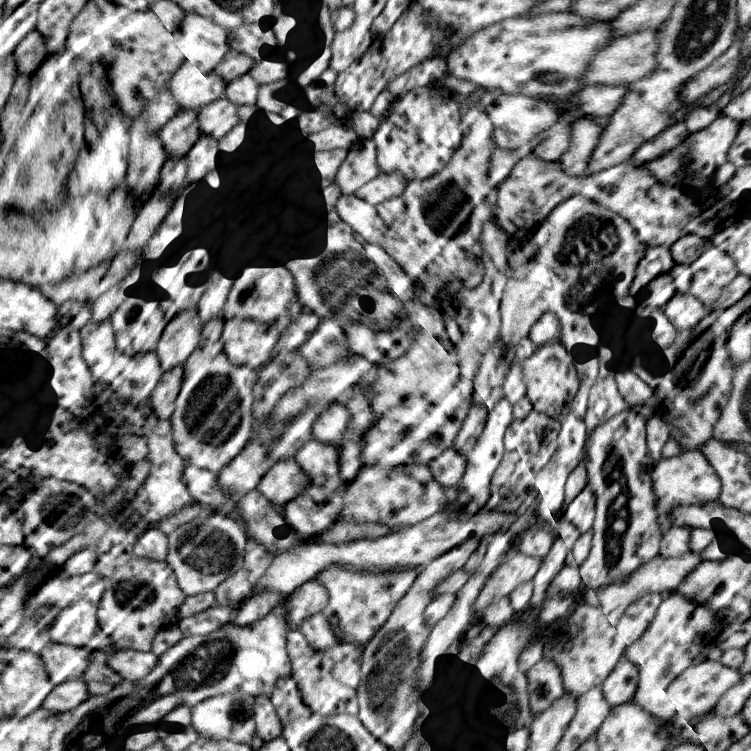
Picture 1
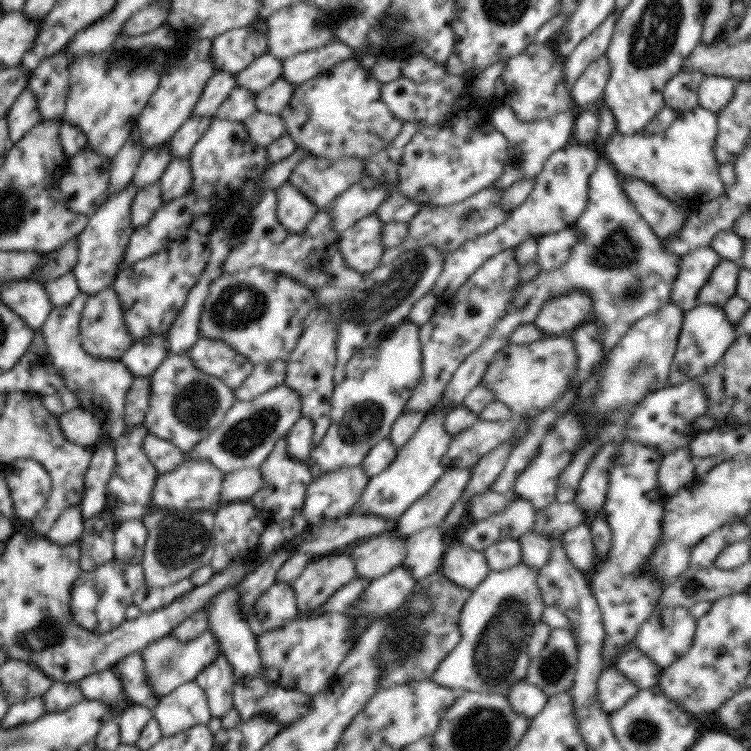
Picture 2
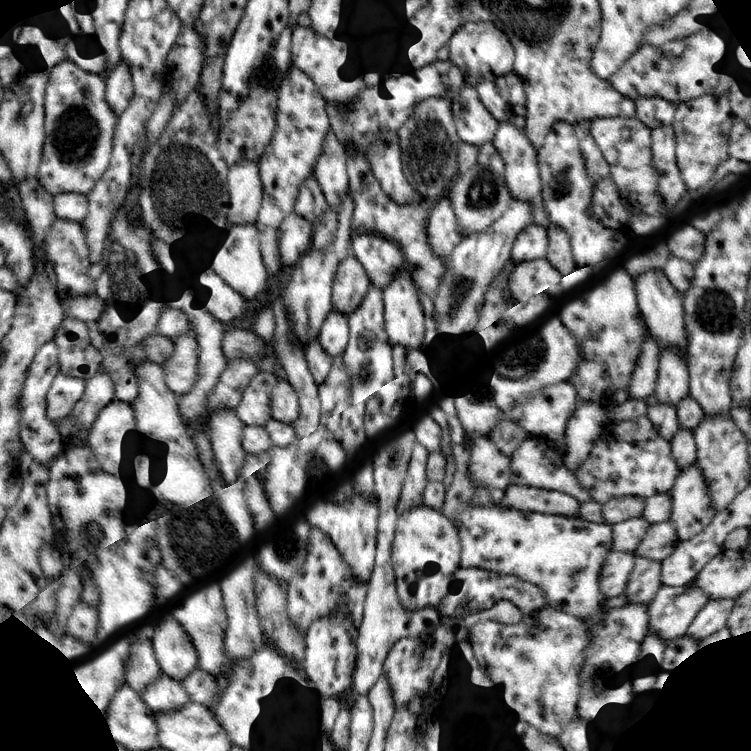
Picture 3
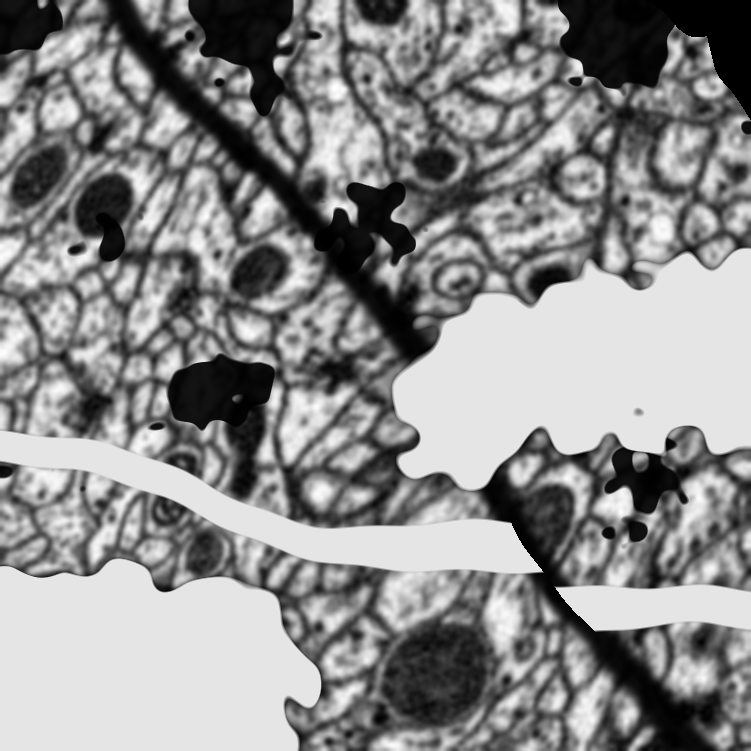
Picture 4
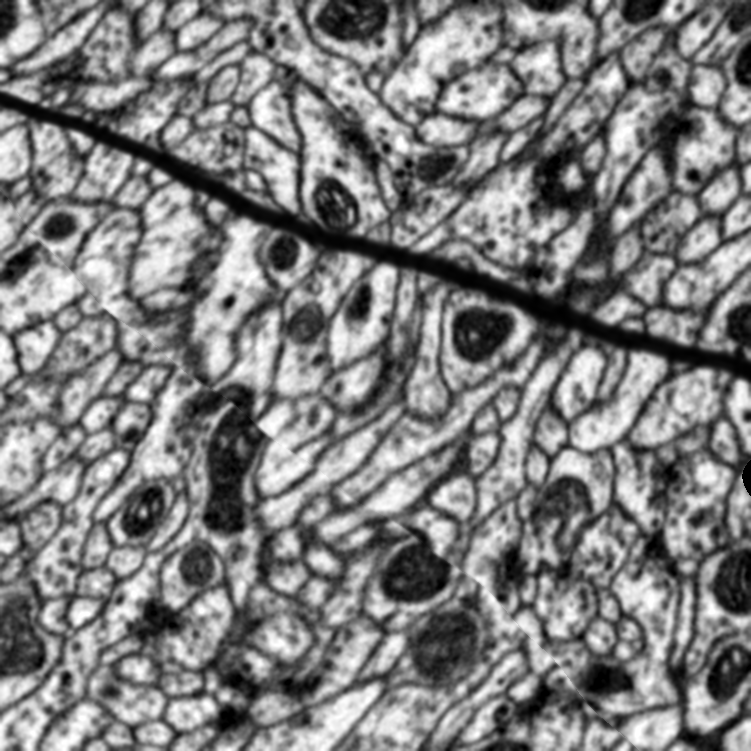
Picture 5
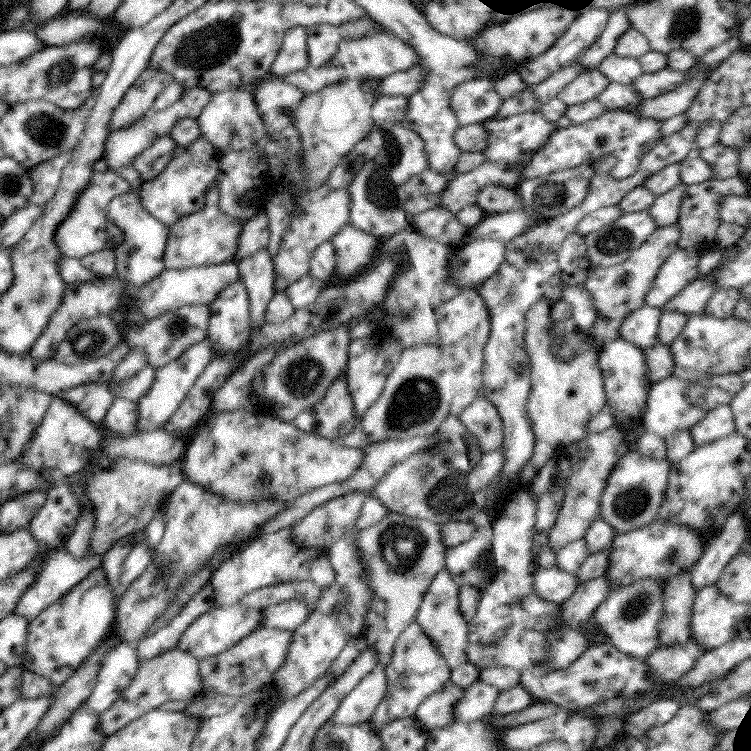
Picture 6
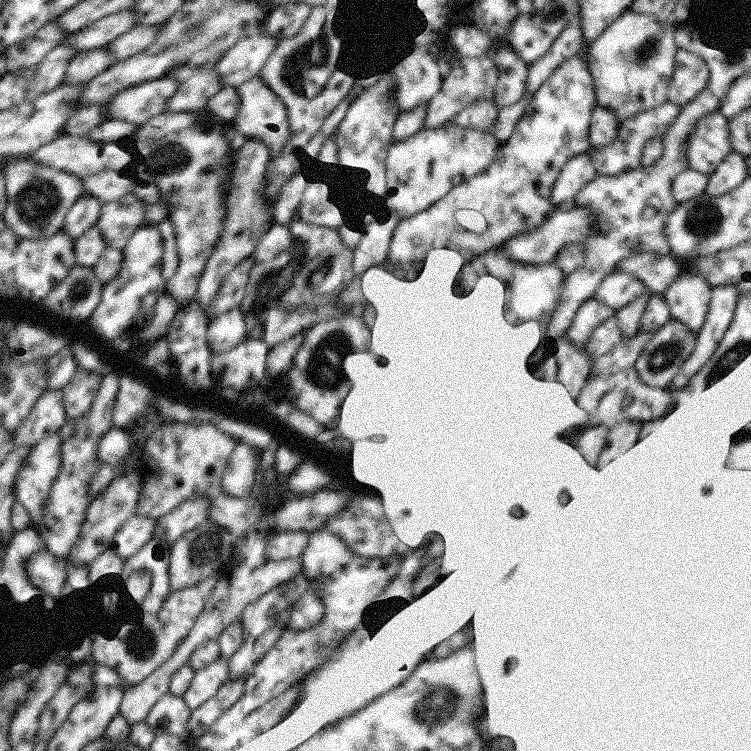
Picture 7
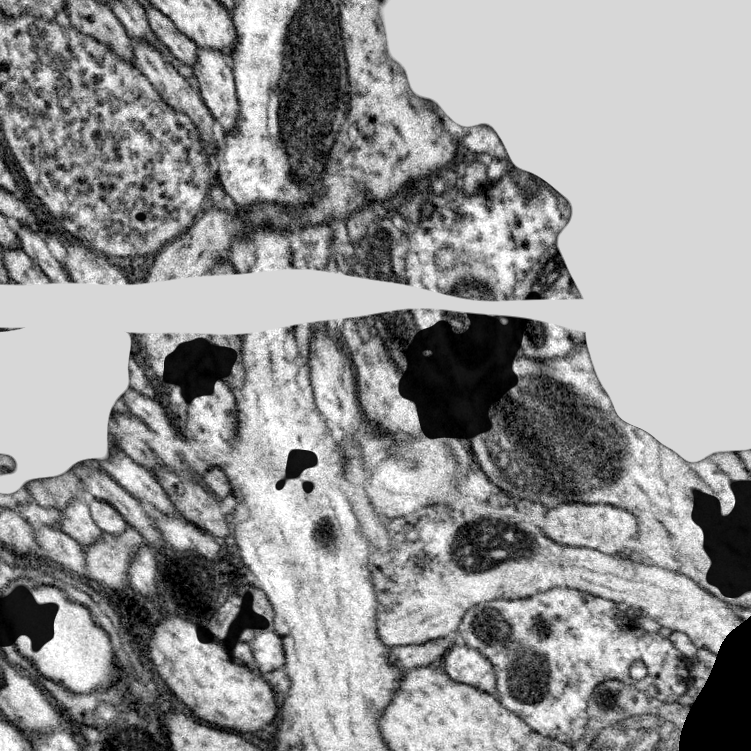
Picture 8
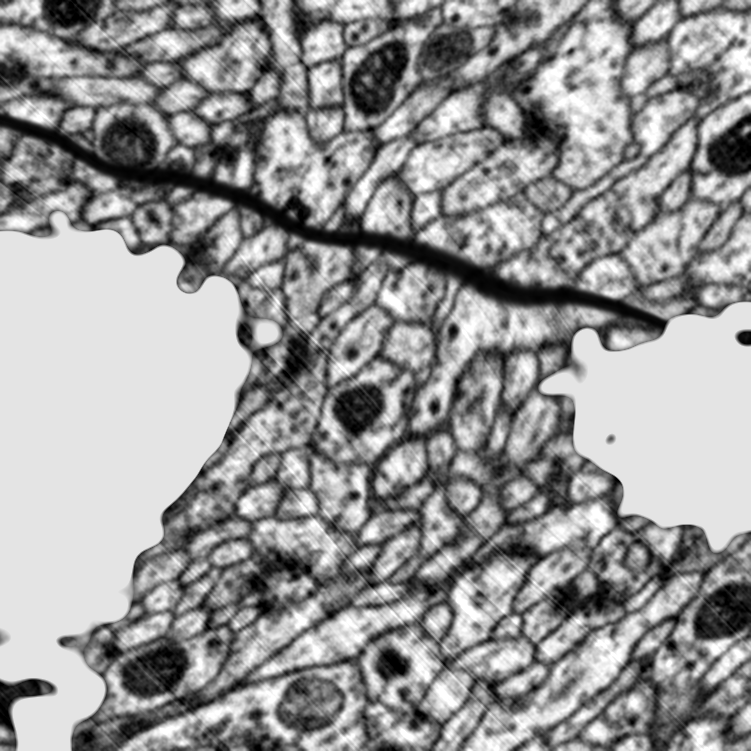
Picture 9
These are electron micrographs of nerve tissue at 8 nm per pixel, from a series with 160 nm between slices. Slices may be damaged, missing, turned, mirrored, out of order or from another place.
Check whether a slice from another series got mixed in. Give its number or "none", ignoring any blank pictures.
8

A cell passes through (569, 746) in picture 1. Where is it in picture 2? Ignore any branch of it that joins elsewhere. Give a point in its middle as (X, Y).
(615, 690)

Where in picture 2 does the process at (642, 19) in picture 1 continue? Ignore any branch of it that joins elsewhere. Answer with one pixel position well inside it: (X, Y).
(598, 43)

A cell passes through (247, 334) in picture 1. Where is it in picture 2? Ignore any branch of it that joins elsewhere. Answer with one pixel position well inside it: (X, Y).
(211, 356)

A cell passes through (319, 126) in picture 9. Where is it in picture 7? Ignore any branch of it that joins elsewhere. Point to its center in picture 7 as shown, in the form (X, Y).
(248, 220)

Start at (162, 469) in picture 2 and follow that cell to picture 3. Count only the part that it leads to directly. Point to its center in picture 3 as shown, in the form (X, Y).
(532, 241)

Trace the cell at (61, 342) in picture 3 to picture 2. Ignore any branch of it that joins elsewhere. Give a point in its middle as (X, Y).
(578, 542)

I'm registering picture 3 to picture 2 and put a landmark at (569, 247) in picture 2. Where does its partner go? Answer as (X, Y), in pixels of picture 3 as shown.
(303, 575)

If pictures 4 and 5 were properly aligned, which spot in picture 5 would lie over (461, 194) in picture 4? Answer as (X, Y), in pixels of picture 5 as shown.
(458, 190)

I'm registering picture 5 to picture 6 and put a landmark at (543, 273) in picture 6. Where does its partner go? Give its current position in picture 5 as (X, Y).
(203, 468)

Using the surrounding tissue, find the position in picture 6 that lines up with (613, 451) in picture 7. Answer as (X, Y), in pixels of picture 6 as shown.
(149, 264)

